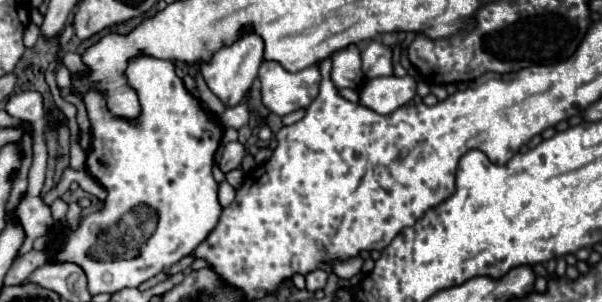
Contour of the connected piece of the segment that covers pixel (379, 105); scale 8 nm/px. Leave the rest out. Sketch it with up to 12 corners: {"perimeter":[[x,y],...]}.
{"perimeter":[[416,76],[366,82],[360,104],[390,114],[416,96]]}

